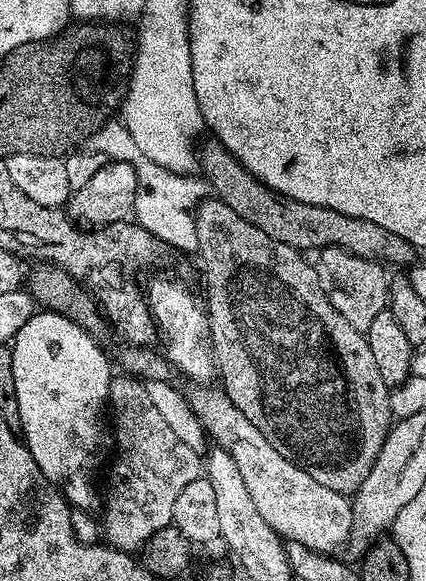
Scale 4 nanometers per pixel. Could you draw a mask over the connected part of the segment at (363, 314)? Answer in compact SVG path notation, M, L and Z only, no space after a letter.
M322 247L317 257L315 266L319 285L327 301L335 305L335 309L355 330L362 333L368 332L371 321L375 321L379 313L387 310L389 279L387 274L385 275L386 268L380 262L364 259L355 253L347 253L347 249L338 247Z

